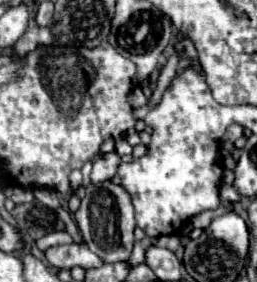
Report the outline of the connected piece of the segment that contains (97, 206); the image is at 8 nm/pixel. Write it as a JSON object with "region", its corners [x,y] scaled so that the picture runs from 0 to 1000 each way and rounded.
{"region":[[[405,642],[389,656],[335,656],[335,699],[319,706],[304,748],[288,755],[288,777],[319,819],[319,840],[335,869],[405,918],[405,933],[444,926],[490,926],[514,897],[521,869],[521,734],[506,713],[506,691],[482,663]]]}

